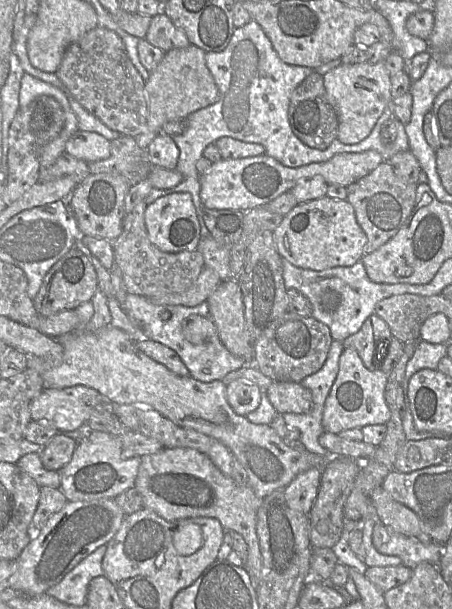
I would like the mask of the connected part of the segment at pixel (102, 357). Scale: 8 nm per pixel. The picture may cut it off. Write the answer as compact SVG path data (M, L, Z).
M91 301L81 304L76 311L81 327L65 337L60 337L62 353L59 357L40 358L28 356L27 368L39 373L45 388L62 389L76 385L92 388L102 394L108 401L115 404L130 404L148 407L159 412L175 424L196 430L211 436L228 447L242 464L250 479L250 486L256 496L264 499L274 490L286 488L300 473L311 468L321 470L333 459L334 456L321 456L308 450L299 451L283 443L271 425L257 425L251 423L246 416L238 415L229 405L226 398L226 384L221 380L203 383L192 377L180 377L169 371L163 364L151 359L141 352L135 344L135 338L112 326L99 332L84 330L94 314Z

